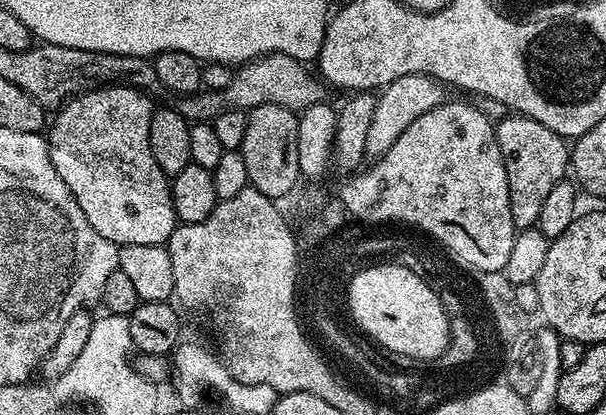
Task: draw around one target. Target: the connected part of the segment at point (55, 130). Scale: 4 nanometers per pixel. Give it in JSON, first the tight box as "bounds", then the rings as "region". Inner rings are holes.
{"bounds":[48,85,180,245],"region":[[[103,85],[101,89],[89,89],[70,98],[57,110],[58,118],[48,129],[48,144],[52,167],[56,167],[56,175],[68,183],[68,191],[80,203],[80,211],[84,211],[84,219],[104,235],[113,245],[166,245],[172,231],[180,222],[170,194],[171,178],[160,171],[160,163],[156,163],[156,155],[152,155],[150,128],[155,102],[150,102],[149,92],[134,89],[130,85]]]}

